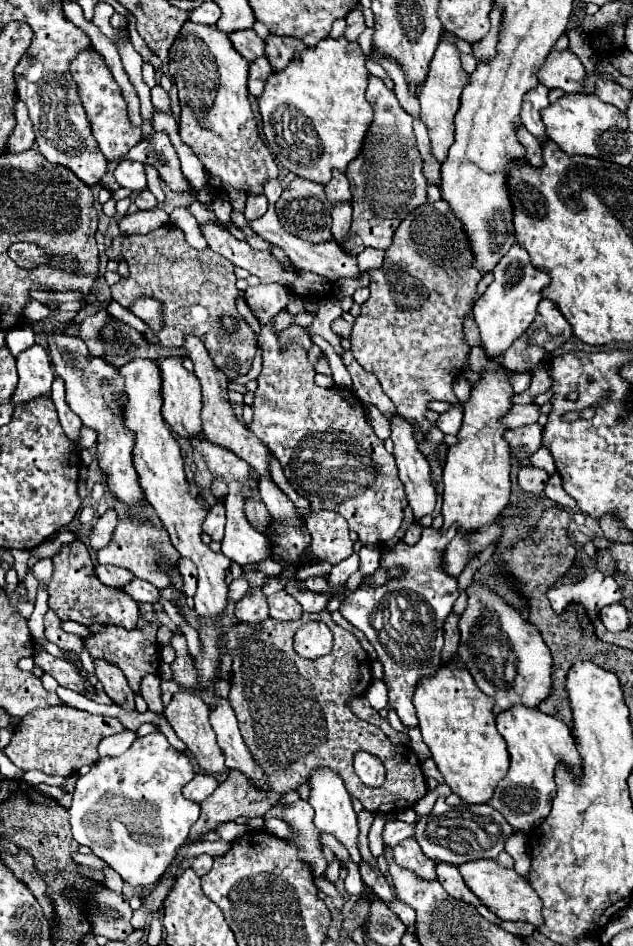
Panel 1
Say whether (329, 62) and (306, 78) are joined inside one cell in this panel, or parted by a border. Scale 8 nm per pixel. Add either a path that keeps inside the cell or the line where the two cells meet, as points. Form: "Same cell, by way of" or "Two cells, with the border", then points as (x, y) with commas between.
Same cell, by way of (317, 72)

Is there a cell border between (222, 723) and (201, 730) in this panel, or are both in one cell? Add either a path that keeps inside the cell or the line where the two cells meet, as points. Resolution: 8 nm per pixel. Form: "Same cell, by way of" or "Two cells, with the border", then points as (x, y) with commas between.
Two cells, with the border (210, 711), (209, 720), (212, 729), (215, 731), (217, 744), (223, 751), (225, 764), (230, 771)

